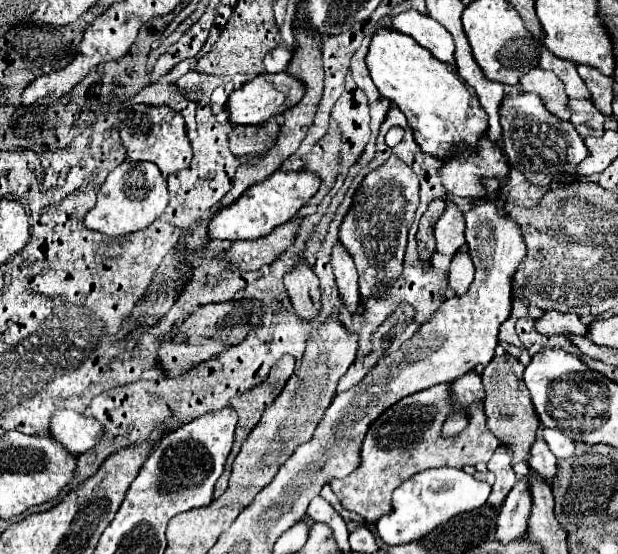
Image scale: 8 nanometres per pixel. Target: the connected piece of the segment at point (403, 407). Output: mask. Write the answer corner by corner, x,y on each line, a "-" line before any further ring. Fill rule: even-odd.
448,382
402,398
370,426
362,444
360,468
342,480
330,482
330,488
340,498
344,510
362,516
366,522
376,522
378,516
390,512
392,492
410,476
428,468
442,466
454,466
462,470
464,466
476,466
478,462
490,460
498,448
498,440
486,432
486,416
482,404
474,404
474,408
470,408
470,424
458,436
446,438
442,436
442,424
446,422
446,416
450,416
446,400
450,400

